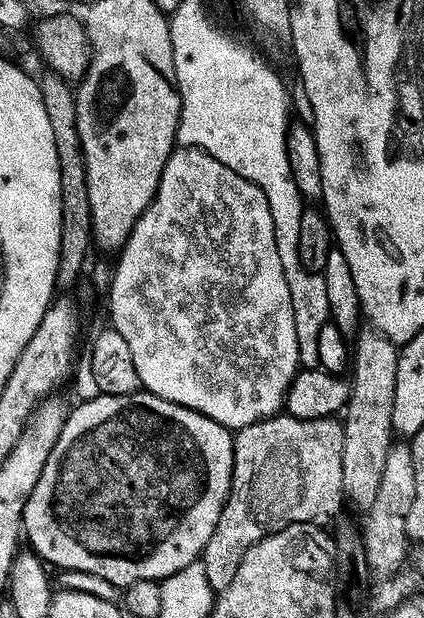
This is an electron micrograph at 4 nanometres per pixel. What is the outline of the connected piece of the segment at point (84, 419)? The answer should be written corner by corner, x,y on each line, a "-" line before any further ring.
138,390
127,396
106,396
95,394
92,400
72,407
67,413
61,434
41,470
41,478
33,492
29,494
25,504
22,531
25,540
35,546
34,551
48,565
56,564
59,570
84,572
97,578
105,578
105,582
116,586
126,586
142,580
164,581
167,577
200,559
203,549
211,540
211,535
219,526
219,519
227,505
227,495
231,489
231,471
233,470
233,450
235,441
228,429
221,427
213,418
195,412
192,408
181,406
177,402
169,402
160,396
154,396
146,390

